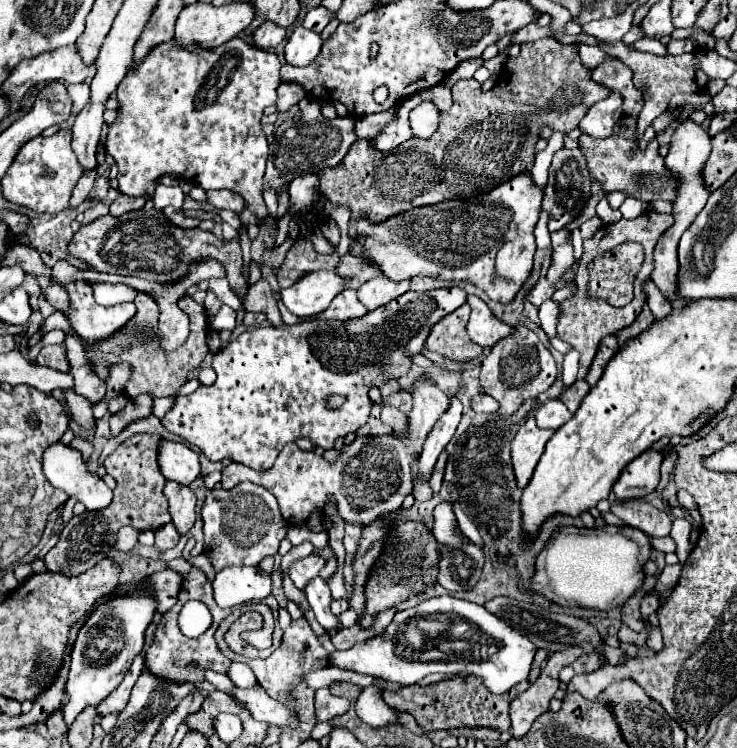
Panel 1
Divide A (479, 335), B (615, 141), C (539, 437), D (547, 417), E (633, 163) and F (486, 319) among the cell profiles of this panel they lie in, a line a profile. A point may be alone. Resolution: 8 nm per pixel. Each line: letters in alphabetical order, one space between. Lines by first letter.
A F
B E
C
D

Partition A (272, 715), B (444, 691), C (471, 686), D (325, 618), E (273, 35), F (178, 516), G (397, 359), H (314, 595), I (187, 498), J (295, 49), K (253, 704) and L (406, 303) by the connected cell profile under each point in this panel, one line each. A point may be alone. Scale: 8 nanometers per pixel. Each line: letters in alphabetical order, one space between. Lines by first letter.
A K
B C
D H
E
F I
G L
J

